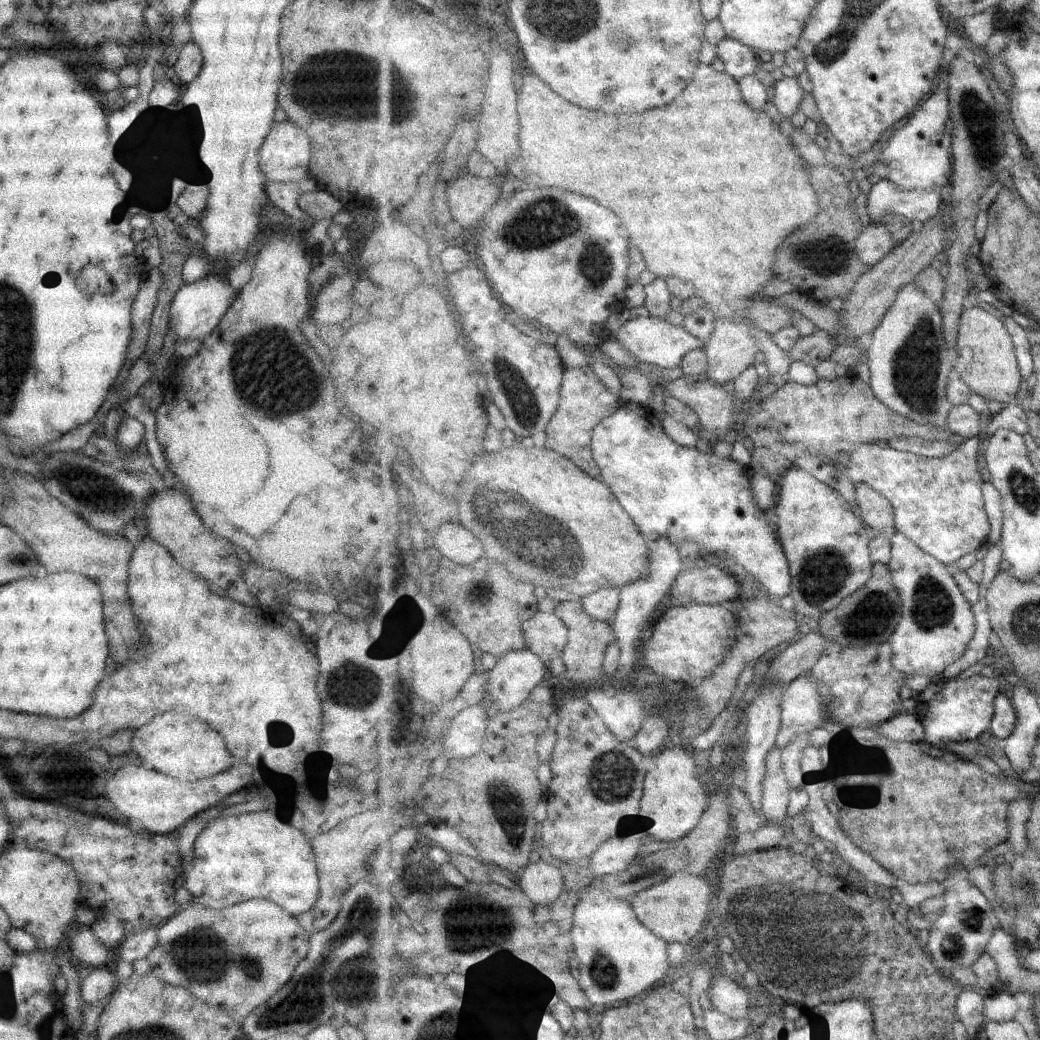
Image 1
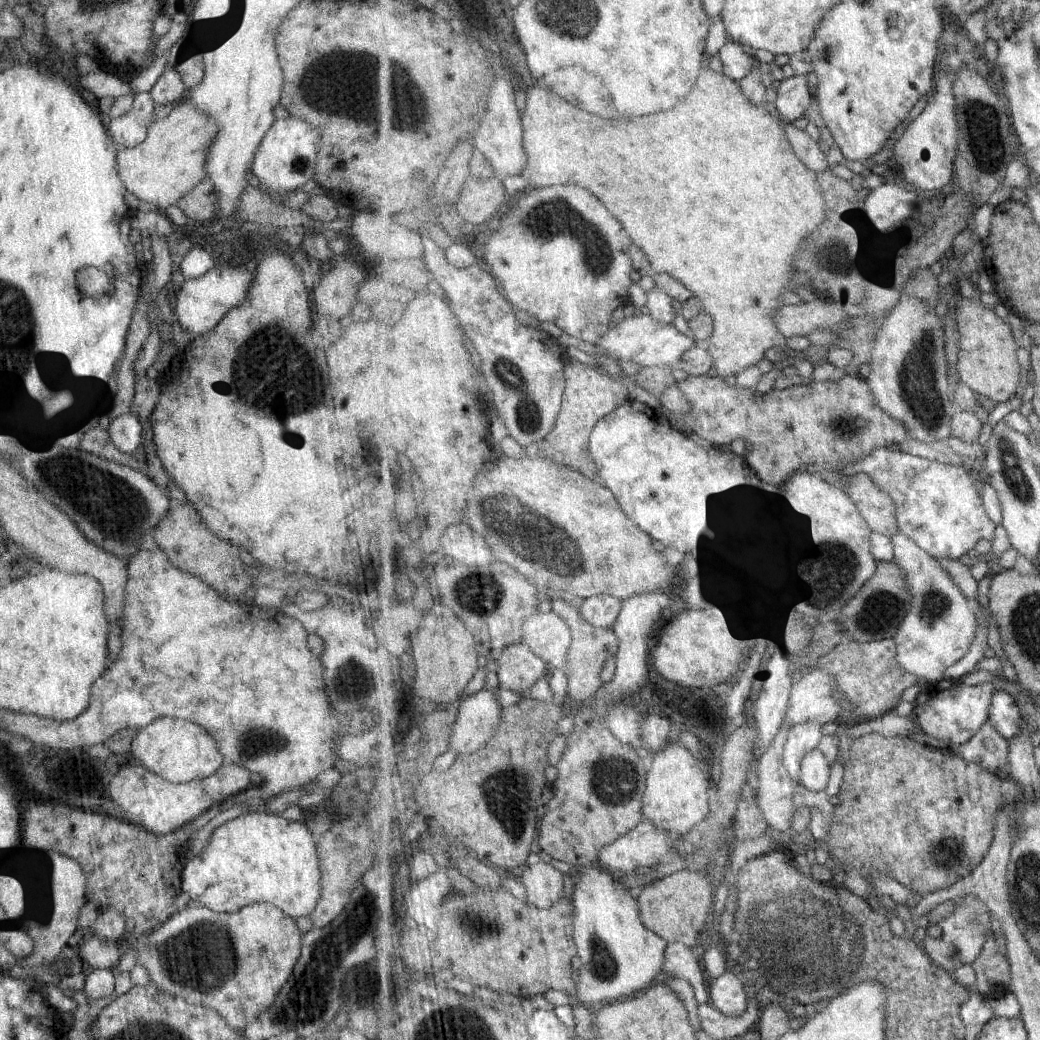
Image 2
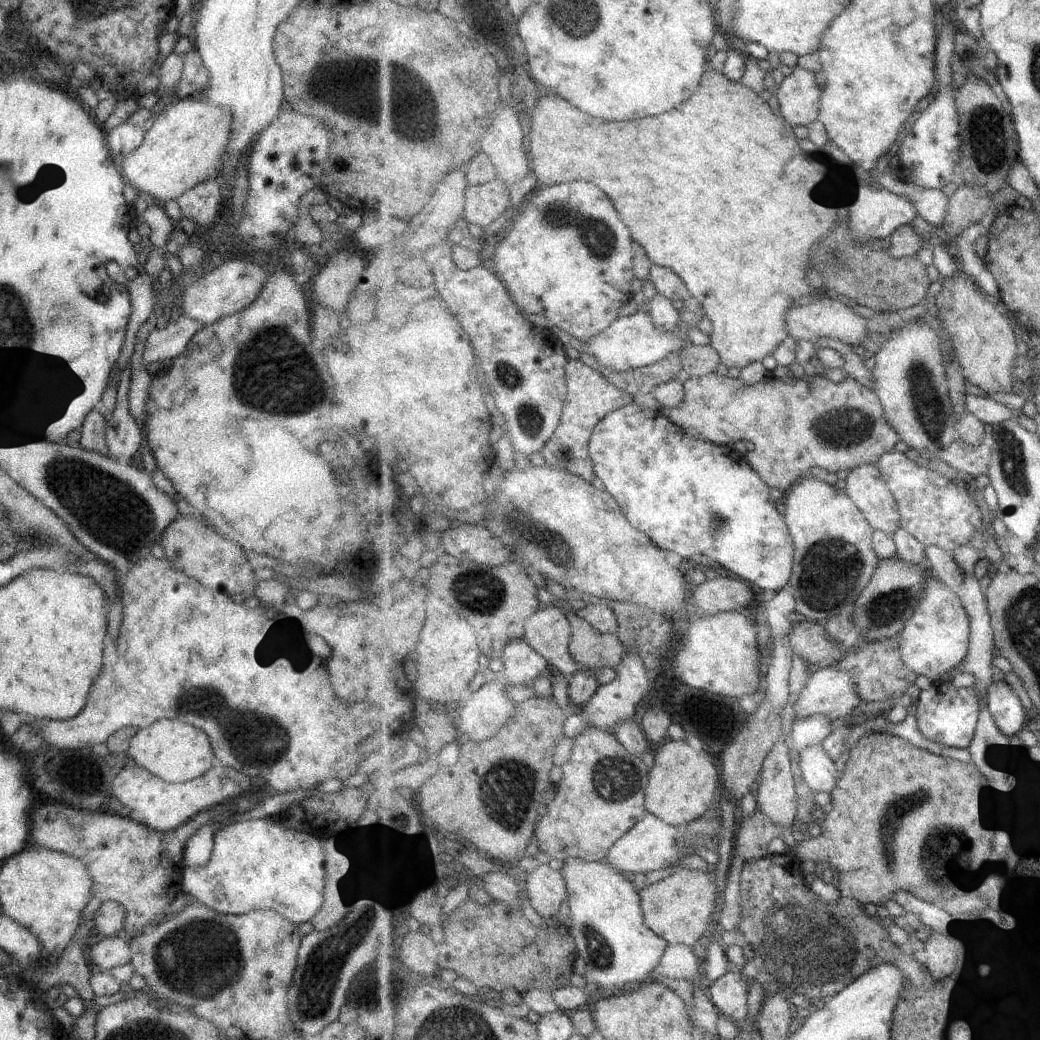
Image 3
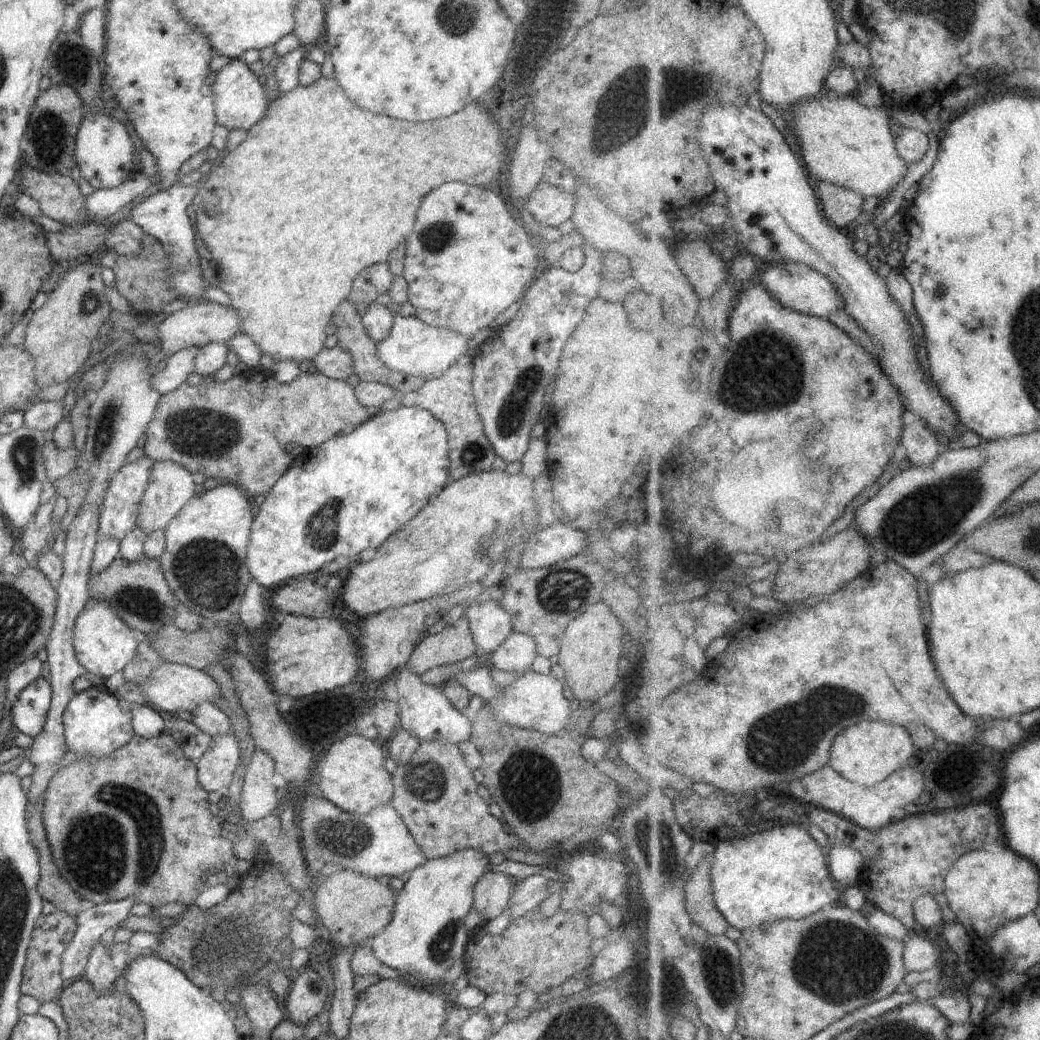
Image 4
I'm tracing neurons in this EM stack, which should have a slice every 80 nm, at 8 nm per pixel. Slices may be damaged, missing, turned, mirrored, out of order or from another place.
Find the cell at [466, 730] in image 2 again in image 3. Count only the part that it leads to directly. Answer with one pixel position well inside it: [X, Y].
[488, 710]

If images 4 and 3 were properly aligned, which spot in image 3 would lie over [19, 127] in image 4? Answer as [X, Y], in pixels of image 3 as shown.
[1020, 127]

